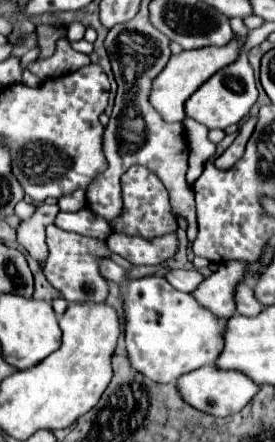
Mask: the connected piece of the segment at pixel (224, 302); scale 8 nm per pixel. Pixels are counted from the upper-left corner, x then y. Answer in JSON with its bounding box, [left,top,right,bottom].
[192,261,250,319]

